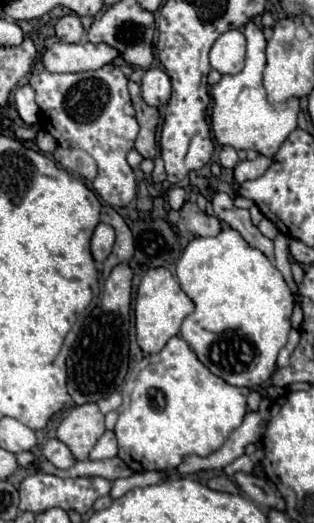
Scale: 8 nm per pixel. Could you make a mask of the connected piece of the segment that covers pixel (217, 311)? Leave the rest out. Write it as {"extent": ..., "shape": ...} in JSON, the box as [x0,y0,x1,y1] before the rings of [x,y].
{"extent":[176,229,294,389],"shape":[[[224,229],[216,237],[198,237],[190,241],[176,265],[176,277],[182,291],[192,297],[196,305],[194,313],[184,319],[180,337],[190,345],[200,363],[208,367],[216,377],[234,387],[254,389],[266,383],[276,369],[280,347],[288,341],[290,315],[294,307],[292,291],[286,287],[282,273],[268,261],[268,257],[260,249],[250,247],[238,231]]]}

